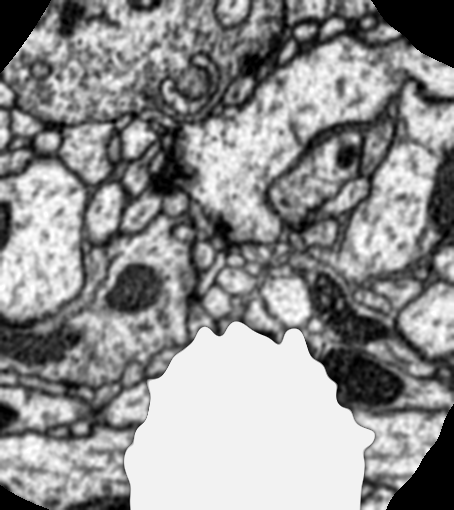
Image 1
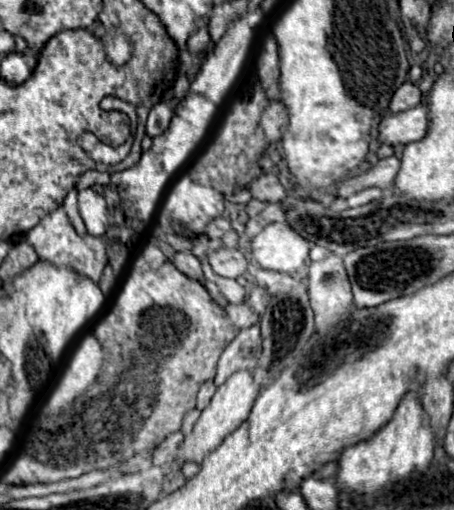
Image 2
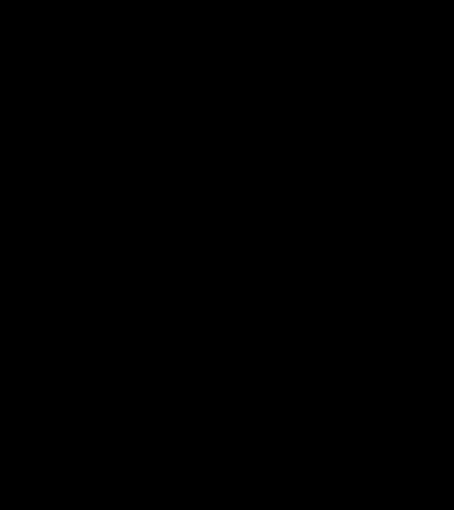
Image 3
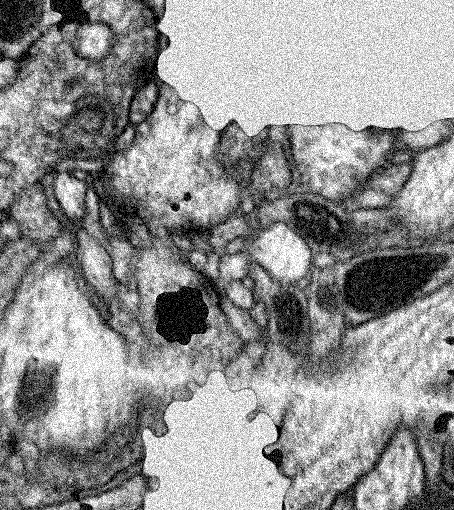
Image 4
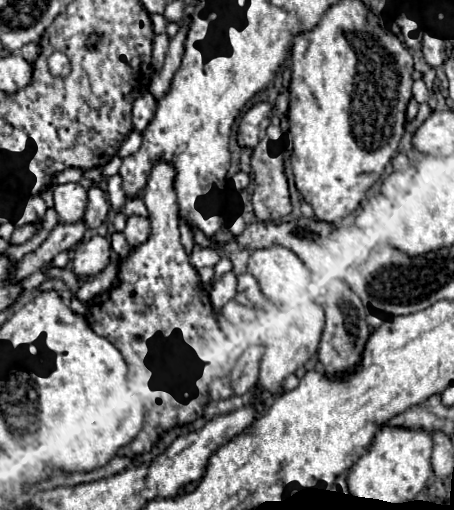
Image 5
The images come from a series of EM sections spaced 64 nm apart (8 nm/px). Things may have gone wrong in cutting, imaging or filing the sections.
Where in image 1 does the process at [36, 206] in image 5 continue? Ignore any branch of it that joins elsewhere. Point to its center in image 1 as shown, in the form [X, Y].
[83, 148]

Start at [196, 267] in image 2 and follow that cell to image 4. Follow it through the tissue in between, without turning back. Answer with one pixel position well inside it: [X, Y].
[198, 259]

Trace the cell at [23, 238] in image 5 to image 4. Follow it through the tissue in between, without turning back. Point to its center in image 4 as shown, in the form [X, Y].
[10, 232]

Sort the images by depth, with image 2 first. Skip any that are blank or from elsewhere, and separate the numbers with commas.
2, 1, 4, 5

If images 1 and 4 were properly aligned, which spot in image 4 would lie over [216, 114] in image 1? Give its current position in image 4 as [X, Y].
[128, 138]

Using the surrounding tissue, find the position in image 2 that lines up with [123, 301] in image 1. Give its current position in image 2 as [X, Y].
[160, 341]

